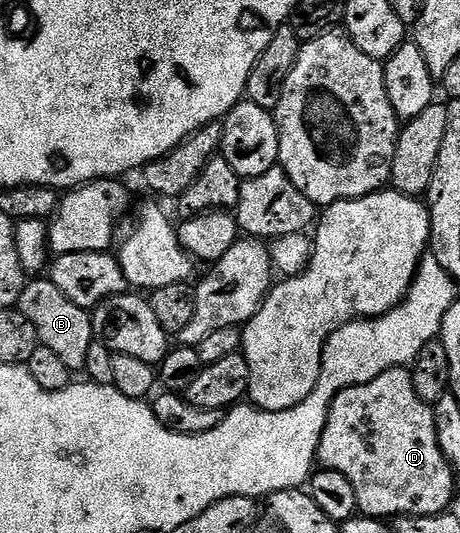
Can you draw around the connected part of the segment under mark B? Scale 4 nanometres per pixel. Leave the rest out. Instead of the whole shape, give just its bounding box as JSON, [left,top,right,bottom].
[17,278,96,374]

